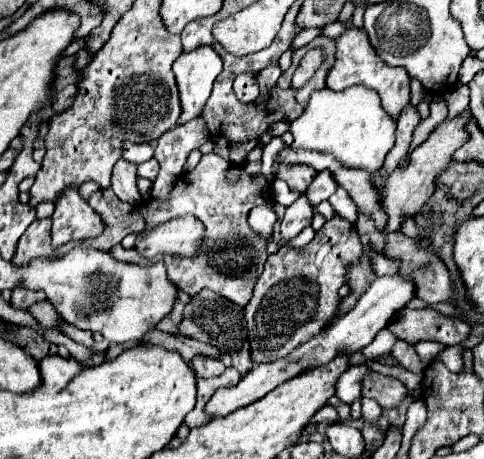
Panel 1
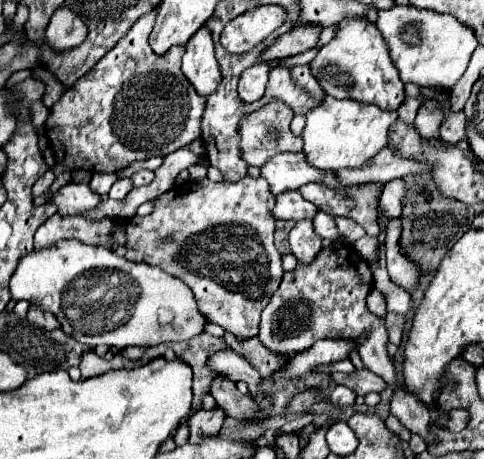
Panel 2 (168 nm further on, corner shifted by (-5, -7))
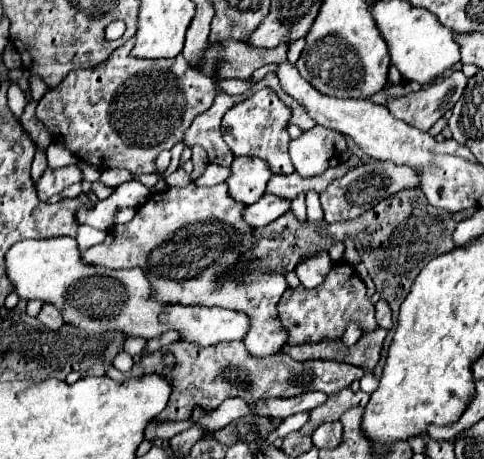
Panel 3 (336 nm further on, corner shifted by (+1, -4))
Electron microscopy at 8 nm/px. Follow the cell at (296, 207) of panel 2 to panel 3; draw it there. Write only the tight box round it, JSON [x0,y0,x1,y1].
[245,196,291,228]

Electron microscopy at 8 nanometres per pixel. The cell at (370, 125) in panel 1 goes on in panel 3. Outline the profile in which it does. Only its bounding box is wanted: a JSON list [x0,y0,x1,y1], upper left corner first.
[289,126,351,178]

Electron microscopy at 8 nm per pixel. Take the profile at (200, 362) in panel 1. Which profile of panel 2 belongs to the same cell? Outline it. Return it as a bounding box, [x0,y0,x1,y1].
[209,375,255,421]

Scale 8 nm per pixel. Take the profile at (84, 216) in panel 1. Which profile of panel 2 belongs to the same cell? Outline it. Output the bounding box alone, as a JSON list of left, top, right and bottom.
[53,183,99,217]

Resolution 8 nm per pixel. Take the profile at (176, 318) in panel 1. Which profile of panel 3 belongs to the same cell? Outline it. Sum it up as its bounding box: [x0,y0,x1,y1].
[107,340,365,422]

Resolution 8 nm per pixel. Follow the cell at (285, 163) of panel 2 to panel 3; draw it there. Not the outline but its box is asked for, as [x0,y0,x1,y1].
[227,158,271,206]

